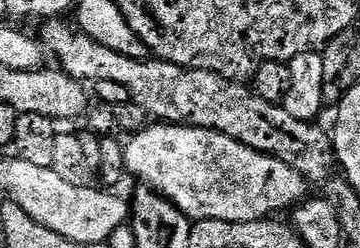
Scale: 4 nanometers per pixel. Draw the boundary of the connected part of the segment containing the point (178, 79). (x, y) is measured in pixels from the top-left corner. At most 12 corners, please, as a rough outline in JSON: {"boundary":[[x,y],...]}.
{"boundary":[[40,33],[83,84],[112,80],[162,124],[215,130],[309,183],[338,166],[317,121],[216,72]]}

